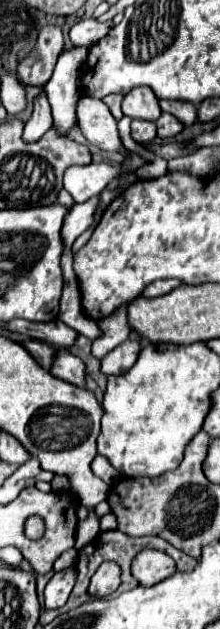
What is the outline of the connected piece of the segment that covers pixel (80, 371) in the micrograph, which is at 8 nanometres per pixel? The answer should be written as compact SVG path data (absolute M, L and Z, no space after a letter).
M57 349L55 365L51 365L49 373L77 387L85 387L85 365L79 357L69 353L67 349Z

